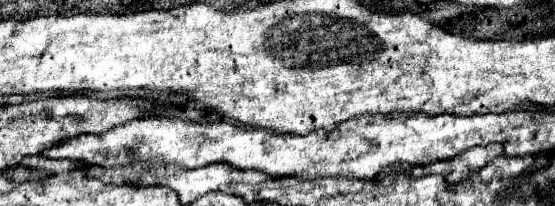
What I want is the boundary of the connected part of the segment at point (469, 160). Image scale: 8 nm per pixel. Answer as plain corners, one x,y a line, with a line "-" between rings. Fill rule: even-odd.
490,143
486,147
474,147
468,149
466,153
458,155
452,163
450,175
448,175
448,183
460,183
462,179
466,179
466,175
474,175
474,171
480,171
490,159
504,155
502,145
500,143

